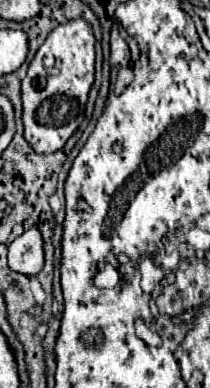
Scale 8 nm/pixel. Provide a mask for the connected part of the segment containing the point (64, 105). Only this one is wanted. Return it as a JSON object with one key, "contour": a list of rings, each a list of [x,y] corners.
{"contour":[[[79,18],[59,24],[39,46],[21,82],[25,140],[35,152],[57,152],[77,130],[95,74],[95,38],[89,24]]]}

